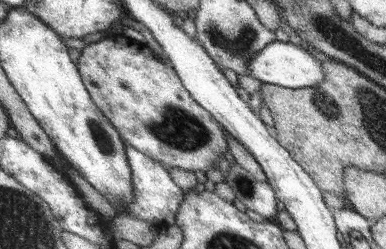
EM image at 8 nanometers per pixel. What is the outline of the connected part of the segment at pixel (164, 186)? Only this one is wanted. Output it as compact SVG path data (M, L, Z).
M126 143L126 150L128 151L129 165L133 168L134 188L134 199L126 208L128 214L141 218L145 222L155 221L162 225L162 228L175 225L180 204L186 197L186 191L173 180L169 168L164 167L161 162L139 152L140 150L131 146L130 143Z

